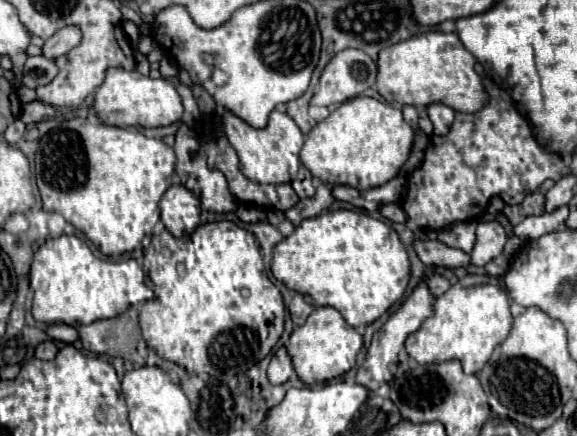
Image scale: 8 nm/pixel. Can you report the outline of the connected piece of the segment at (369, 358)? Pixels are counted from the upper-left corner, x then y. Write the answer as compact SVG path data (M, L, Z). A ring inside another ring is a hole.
M422 281L422 283L414 289L414 293L400 305L400 309L398 309L394 315L390 315L390 319L382 325L382 329L380 329L378 333L374 333L372 343L370 343L370 347L368 347L368 353L366 353L366 359L364 359L364 365L362 365L362 367L358 369L358 373L356 373L356 383L368 387L370 391L376 391L382 383L390 383L390 381L392 381L392 377L394 377L394 373L396 373L396 365L398 365L398 353L400 353L400 349L404 347L406 337L408 337L412 331L416 331L416 329L420 327L420 323L422 323L428 315L432 315L432 303L434 303L434 297L428 293L426 283Z

